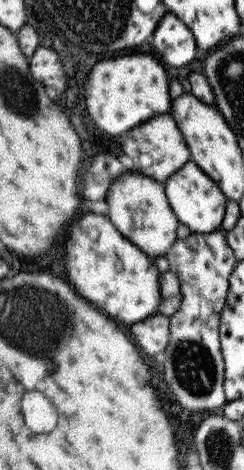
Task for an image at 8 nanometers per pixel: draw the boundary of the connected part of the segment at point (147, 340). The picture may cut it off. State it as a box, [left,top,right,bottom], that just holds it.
[130,313,170,359]

